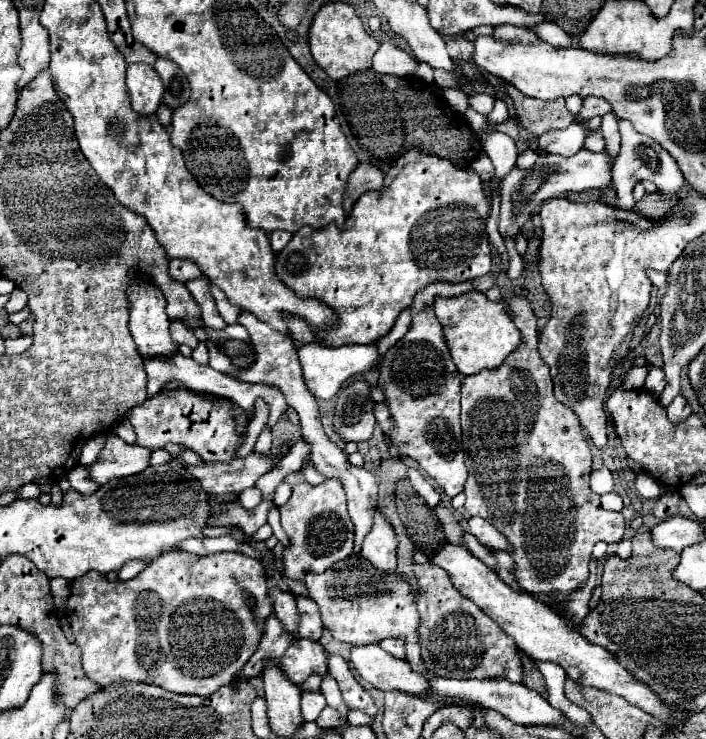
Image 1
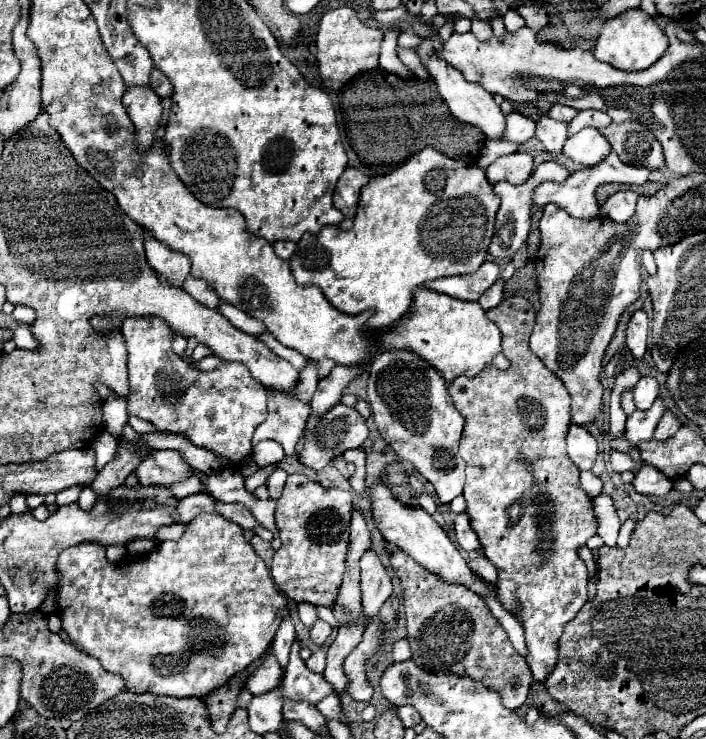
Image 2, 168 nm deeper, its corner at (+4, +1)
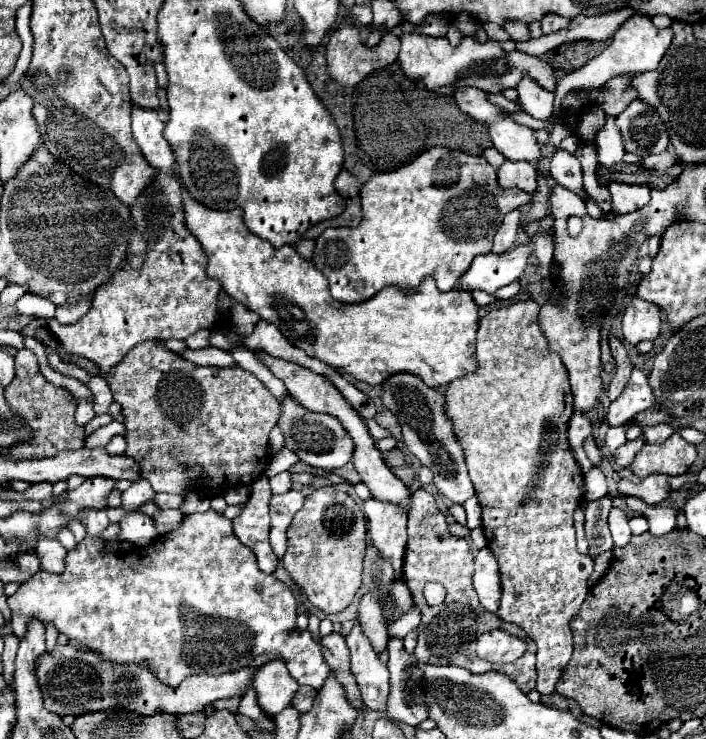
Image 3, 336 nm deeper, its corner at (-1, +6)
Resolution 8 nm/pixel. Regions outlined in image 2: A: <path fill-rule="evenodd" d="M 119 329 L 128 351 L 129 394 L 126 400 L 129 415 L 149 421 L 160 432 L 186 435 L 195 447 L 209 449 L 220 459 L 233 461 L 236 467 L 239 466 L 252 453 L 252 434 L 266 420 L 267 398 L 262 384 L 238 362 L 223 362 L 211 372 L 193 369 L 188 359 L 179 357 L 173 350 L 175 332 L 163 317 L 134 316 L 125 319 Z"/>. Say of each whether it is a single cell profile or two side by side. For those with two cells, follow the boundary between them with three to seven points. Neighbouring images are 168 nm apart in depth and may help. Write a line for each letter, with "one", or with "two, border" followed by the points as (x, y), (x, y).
A: one

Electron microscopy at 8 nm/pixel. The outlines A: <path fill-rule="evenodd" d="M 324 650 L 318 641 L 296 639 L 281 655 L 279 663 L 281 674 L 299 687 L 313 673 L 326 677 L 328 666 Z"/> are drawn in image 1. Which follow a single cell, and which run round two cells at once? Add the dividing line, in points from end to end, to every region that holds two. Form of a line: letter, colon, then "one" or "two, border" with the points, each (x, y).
A: one

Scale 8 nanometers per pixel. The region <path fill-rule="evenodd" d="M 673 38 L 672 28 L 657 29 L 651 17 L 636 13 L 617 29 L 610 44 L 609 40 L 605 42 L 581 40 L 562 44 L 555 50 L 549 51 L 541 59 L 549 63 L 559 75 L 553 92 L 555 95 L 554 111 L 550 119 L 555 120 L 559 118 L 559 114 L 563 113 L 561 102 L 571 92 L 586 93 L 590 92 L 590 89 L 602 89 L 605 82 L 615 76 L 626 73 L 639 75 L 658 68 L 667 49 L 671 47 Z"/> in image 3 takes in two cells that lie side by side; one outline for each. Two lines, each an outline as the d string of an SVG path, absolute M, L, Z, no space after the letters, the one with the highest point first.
M638 13L633 14L617 29L611 43L599 56L592 58L587 65L578 68L575 72L566 75L559 74L556 88L553 92L553 95L555 95L554 111L550 119L555 120L555 118L559 118L559 114L563 113L561 102L571 92L583 91L586 93L590 92L590 89L602 89L605 82L615 76L626 73L639 75L658 68L658 64L661 63L667 49L671 47L673 38L674 32L672 28L657 29L653 25L651 17Z
M586 40L570 42L549 51L541 59L549 63L558 75L566 75L587 65L592 58L599 56L607 46L609 46L609 40L605 40L605 42Z

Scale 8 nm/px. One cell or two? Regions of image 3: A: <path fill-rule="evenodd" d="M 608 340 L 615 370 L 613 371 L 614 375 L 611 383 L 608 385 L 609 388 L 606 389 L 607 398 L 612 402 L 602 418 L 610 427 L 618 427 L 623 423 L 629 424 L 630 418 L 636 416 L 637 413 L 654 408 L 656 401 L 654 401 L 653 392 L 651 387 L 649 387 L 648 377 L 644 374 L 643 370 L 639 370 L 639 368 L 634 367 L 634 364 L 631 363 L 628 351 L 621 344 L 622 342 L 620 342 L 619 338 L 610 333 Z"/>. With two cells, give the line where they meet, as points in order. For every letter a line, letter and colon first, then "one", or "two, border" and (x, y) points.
A: two, border (633, 366), (622, 392), (612, 401)

